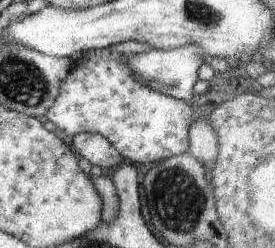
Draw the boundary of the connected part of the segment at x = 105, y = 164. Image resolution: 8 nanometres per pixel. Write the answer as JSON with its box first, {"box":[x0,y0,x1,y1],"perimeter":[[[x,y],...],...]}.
{"box":[71,133,125,173],"perimeter":[[[80,133],[73,136],[71,148],[78,157],[86,158],[90,164],[101,166],[106,173],[125,162],[116,147],[98,133]]]}

